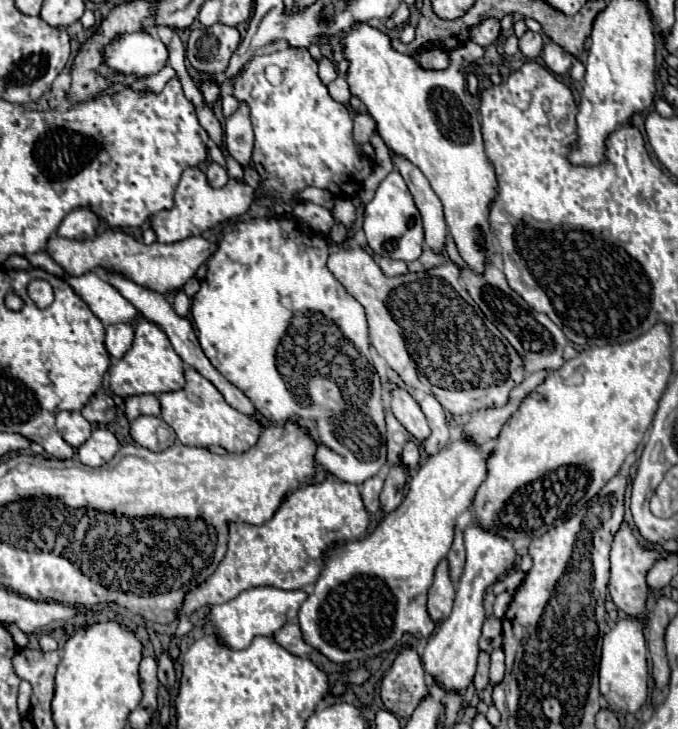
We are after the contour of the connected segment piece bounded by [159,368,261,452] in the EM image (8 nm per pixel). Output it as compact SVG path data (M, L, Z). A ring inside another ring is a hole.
M195 368L185 374L187 384L177 392L163 392L159 396L161 402L161 418L175 430L177 438L185 446L221 446L227 452L245 452L259 440L261 426L255 418L249 418L235 408L231 408L221 392L203 378Z

